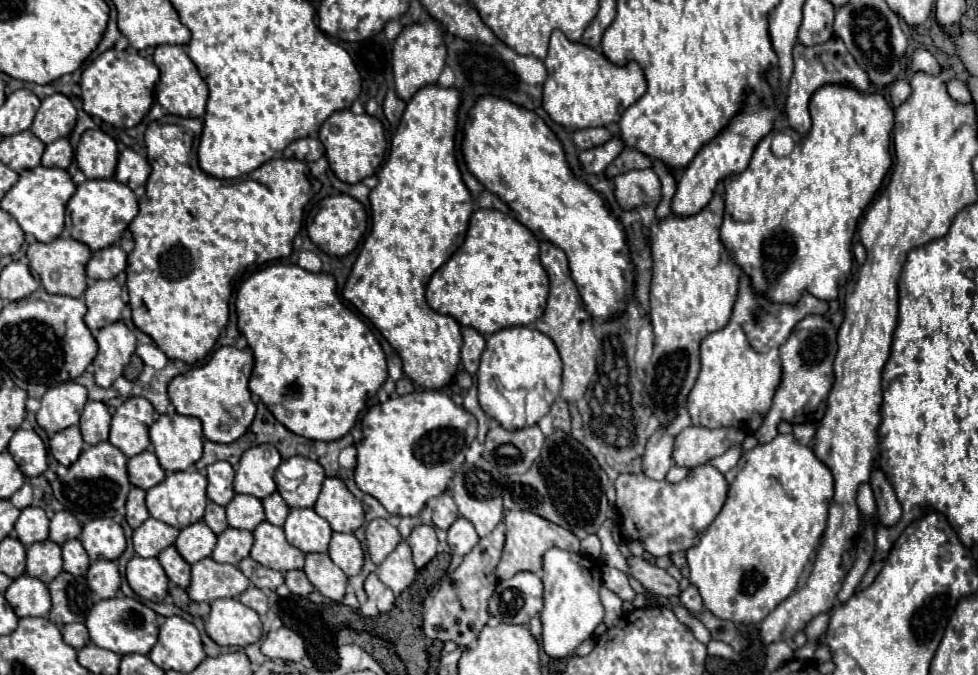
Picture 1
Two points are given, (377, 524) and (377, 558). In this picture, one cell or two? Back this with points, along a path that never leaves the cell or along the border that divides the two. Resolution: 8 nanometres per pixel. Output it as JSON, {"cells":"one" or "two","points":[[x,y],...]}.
{"cells":"one","points":[[374,541]]}

